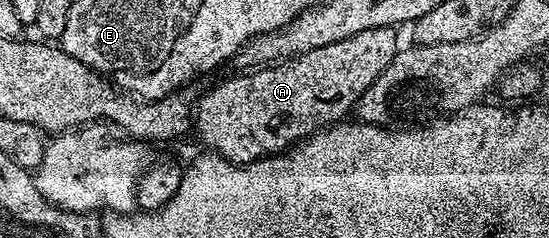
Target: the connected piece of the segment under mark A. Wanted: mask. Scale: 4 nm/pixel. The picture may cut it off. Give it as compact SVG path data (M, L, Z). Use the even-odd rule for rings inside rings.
M394 27L390 28L374 28L373 30L361 30L361 34L353 34L353 38L341 38L341 42L333 42L330 46L317 46L317 50L309 50L300 56L294 56L292 60L284 60L274 66L268 66L252 71L250 74L235 74L239 76L231 76L228 80L223 80L220 84L215 85L203 97L198 97L197 103L193 108L193 128L203 139L203 148L215 152L218 156L224 156L229 162L234 164L252 164L254 160L260 160L263 156L277 156L281 152L288 151L295 147L296 144L307 139L308 136L315 135L324 126L330 126L336 122L342 121L347 111L354 109L363 92L369 90L369 86L373 86L375 79L381 75L389 66L389 62L393 62L393 58L401 51L401 43L399 44L399 36Z

